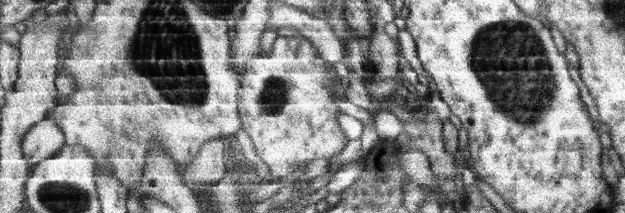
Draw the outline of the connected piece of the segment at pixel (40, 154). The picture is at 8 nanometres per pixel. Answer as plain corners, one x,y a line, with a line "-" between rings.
52,116
30,128
22,142
26,159
31,167
54,157
67,143
65,133

